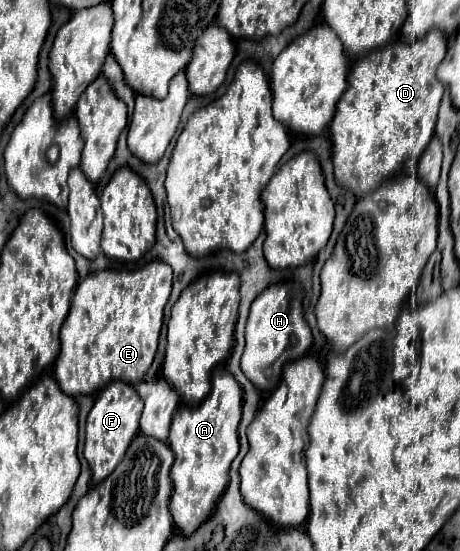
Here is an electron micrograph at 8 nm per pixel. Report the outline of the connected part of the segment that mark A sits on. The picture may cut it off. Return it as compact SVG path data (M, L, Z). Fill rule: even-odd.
M218 369L212 375L212 391L206 401L196 407L182 405L174 417L170 427L168 445L174 451L174 465L170 469L172 477L172 497L170 497L170 513L174 519L174 527L180 535L198 529L206 517L214 511L214 505L222 491L228 485L228 469L232 459L240 451L238 443L238 423L242 411L242 389L232 377L228 369Z

